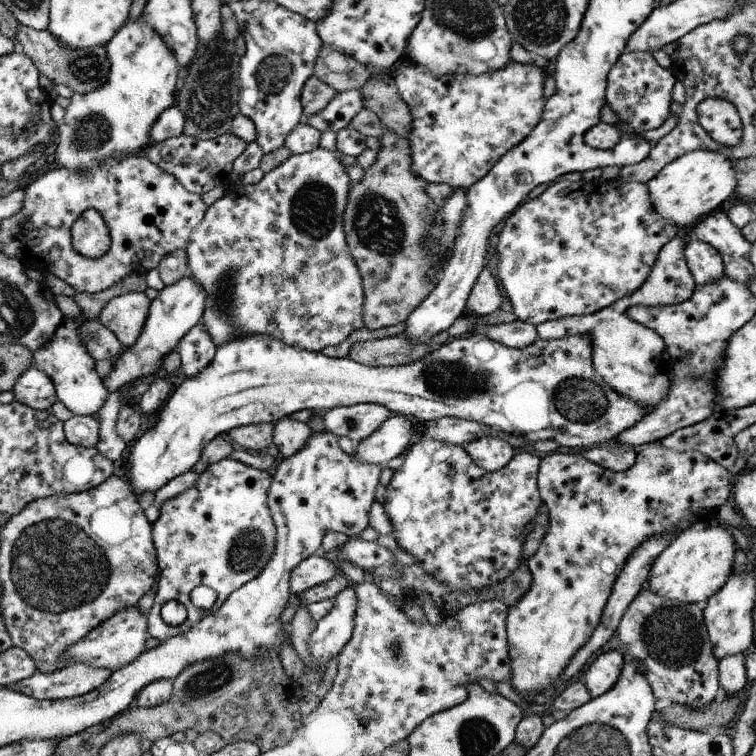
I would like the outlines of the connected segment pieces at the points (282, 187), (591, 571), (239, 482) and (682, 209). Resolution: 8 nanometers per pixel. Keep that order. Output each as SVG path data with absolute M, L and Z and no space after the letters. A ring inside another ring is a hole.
M321 147L308 153L291 155L275 170L266 173L260 183L244 185L244 190L234 190L234 192L220 198L208 208L208 214L206 214L204 221L196 227L196 231L192 234L192 241L185 252L187 253L188 273L196 278L197 282L204 288L206 295L208 295L205 315L201 322L206 326L216 347L244 335L268 334L277 340L282 340L286 345L305 349L306 351L320 352L328 346L338 346L355 330L364 328L363 279L348 249L343 228L347 199L351 190L350 178L345 167L338 160L335 151L328 151Z
M660 442L646 444L646 446L637 453L634 466L631 466L625 471L612 471L603 466L598 466L598 464L586 460L582 454L569 450L556 450L555 452L541 455L537 486L540 498L548 507L548 530L542 540L542 544L540 544L540 548L538 548L538 552L526 561L532 578L530 590L528 590L514 606L507 606L508 616L506 619L510 668L512 668L513 672L510 674L510 684L516 687L516 690L529 704L532 703L532 698L534 698L536 694L544 692L546 688L551 687L553 683L557 681L557 677L569 664L574 654L577 654L577 651L590 639L593 631L600 623L605 605L610 599L614 582L616 582L616 578L622 573L622 568L626 565L630 554L633 554L638 546L647 542L646 538L660 536L660 534L666 534L666 532L670 534L670 532L676 532L676 530L682 532L684 528L692 526L692 524L698 522L698 520L717 518L715 515L716 510L720 508L722 504L731 503L731 476L731 473L726 470L722 464L718 464L715 460L710 460L710 458L704 456L704 454L700 454L698 451L676 452L675 450L670 450L669 447L665 447Z
M228 457L208 465L207 470L199 474L192 488L184 490L176 498L166 500L160 506L159 516L154 521L153 528L160 566L160 580L157 582L154 605L147 616L149 632L159 641L168 640L182 632L194 629L202 618L209 617L210 614L221 609L236 590L258 577L270 561L271 555L274 554L276 532L278 532L267 502L271 475L272 471L259 470ZM200 585L212 588L217 594L216 602L210 610L195 608L190 600L190 592ZM168 600L176 600L188 610L188 620L182 626L168 626L160 618L160 608Z
M697 149L664 166L647 186L655 212L666 221L683 228L688 224L694 226L704 216L717 211L736 191L738 178L734 160L717 151Z

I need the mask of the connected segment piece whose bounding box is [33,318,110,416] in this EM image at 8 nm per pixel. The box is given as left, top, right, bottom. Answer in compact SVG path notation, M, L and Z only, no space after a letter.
M83 318L65 321L54 334L53 340L42 349L33 352L34 365L46 372L56 384L57 400L73 415L96 416L108 401L109 391L104 380L96 372L96 362L88 355L80 341L78 328Z

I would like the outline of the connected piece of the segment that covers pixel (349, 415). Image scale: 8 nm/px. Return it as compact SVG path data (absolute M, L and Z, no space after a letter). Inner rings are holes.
M359 403L348 407L329 409L324 416L325 430L341 438L346 436L354 444L370 437L394 414L386 406Z

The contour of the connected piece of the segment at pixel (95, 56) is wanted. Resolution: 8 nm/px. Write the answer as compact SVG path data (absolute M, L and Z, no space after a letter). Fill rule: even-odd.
M25 25L19 26L16 38L19 50L26 54L27 58L33 60L37 70L46 76L55 85L63 84L74 93L86 95L101 88L109 78L111 65L107 51L102 46L89 47L86 49L70 49L59 46L59 43L45 29L36 31Z

